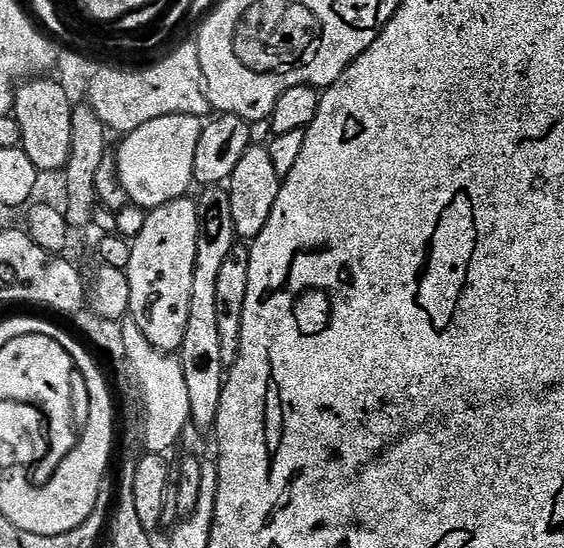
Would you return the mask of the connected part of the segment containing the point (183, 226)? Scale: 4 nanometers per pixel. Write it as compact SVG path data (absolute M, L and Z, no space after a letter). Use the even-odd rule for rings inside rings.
M186 196L148 211L143 232L132 239L131 264L125 270L131 284L131 320L139 324L155 348L166 352L180 351L183 332L187 332L191 276L195 276L195 252L200 227L197 203L192 197Z

